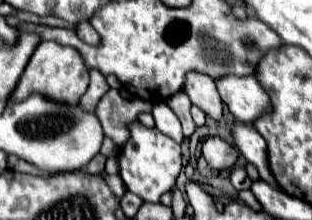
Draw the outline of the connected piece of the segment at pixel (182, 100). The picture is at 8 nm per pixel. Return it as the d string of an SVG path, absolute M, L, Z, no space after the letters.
M179 91L179 93L175 93L173 97L167 99L167 105L169 105L169 107L175 111L175 115L179 117L179 121L181 121L181 125L183 125L185 137L191 137L197 127L195 127L195 123L193 123L193 119L191 119L191 113L189 113L189 109L191 109L189 97L187 97L183 91Z

